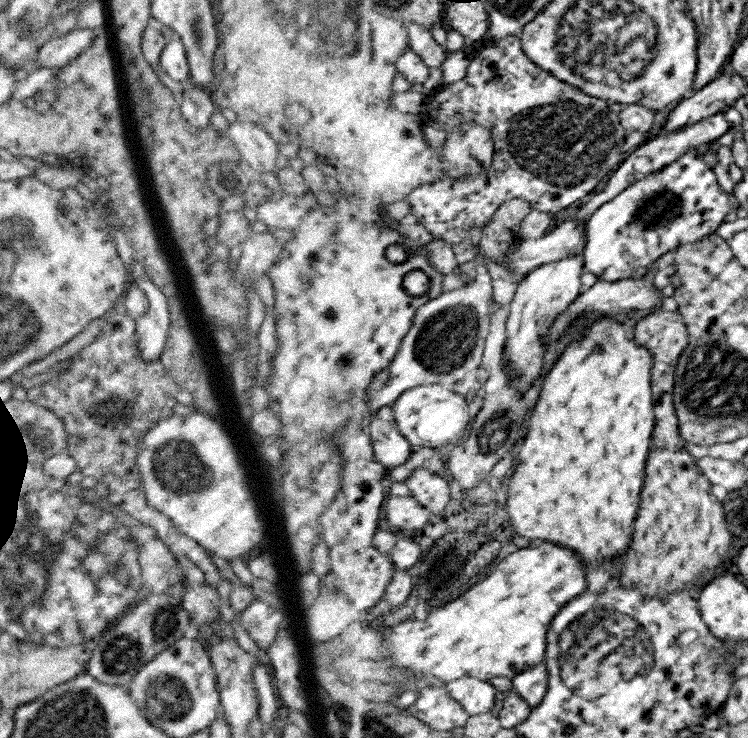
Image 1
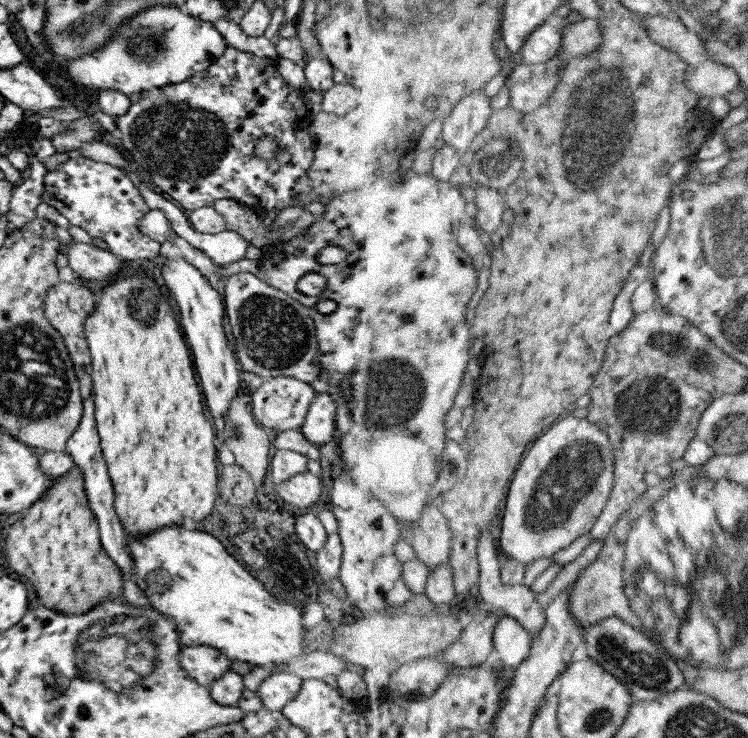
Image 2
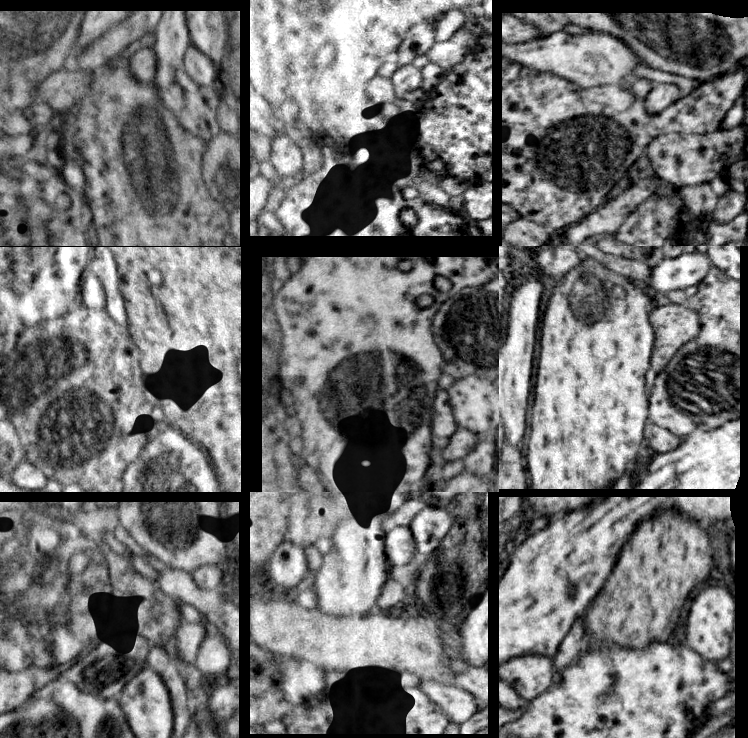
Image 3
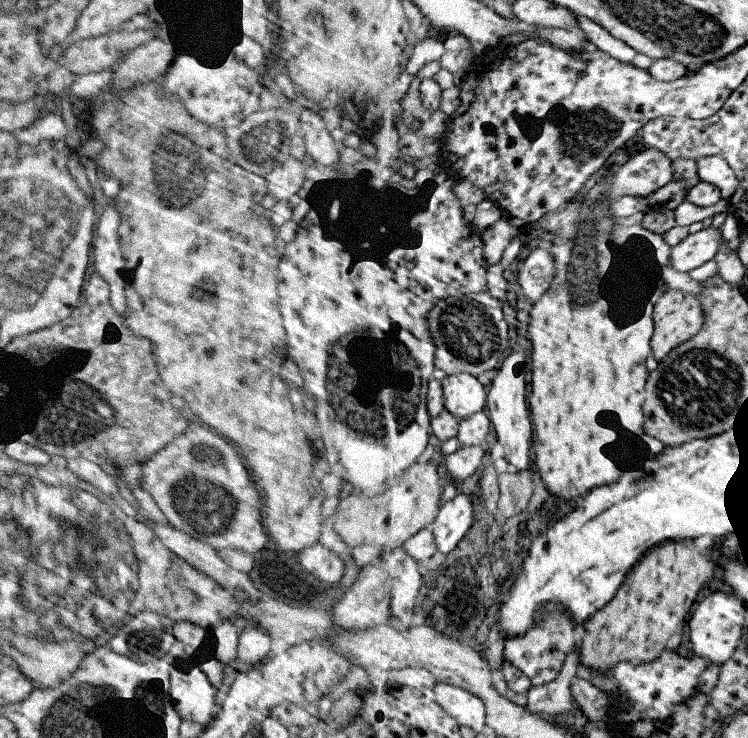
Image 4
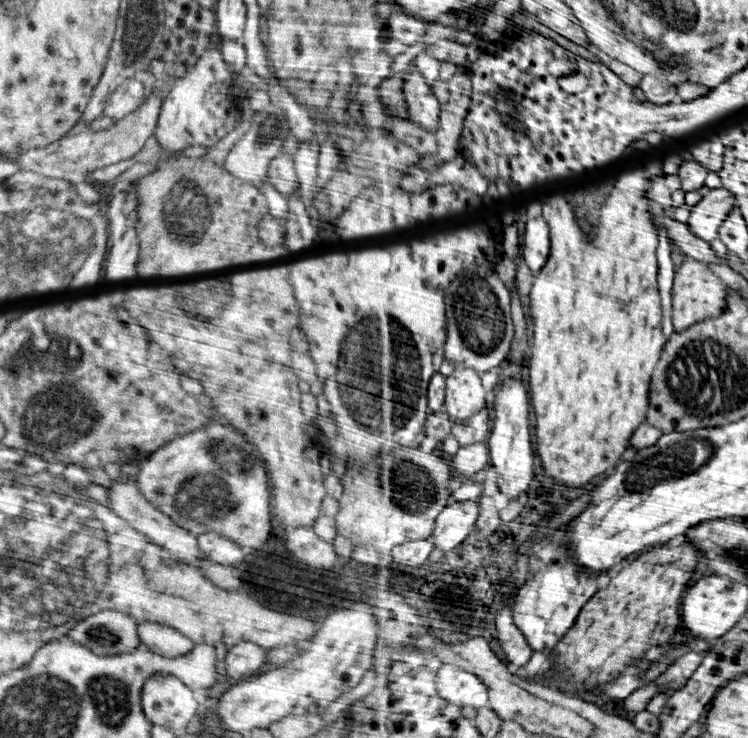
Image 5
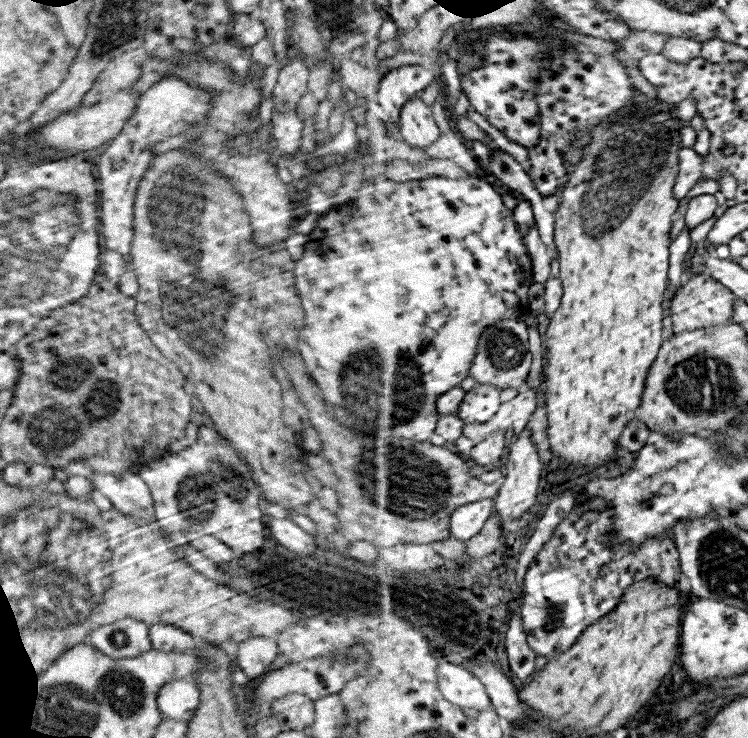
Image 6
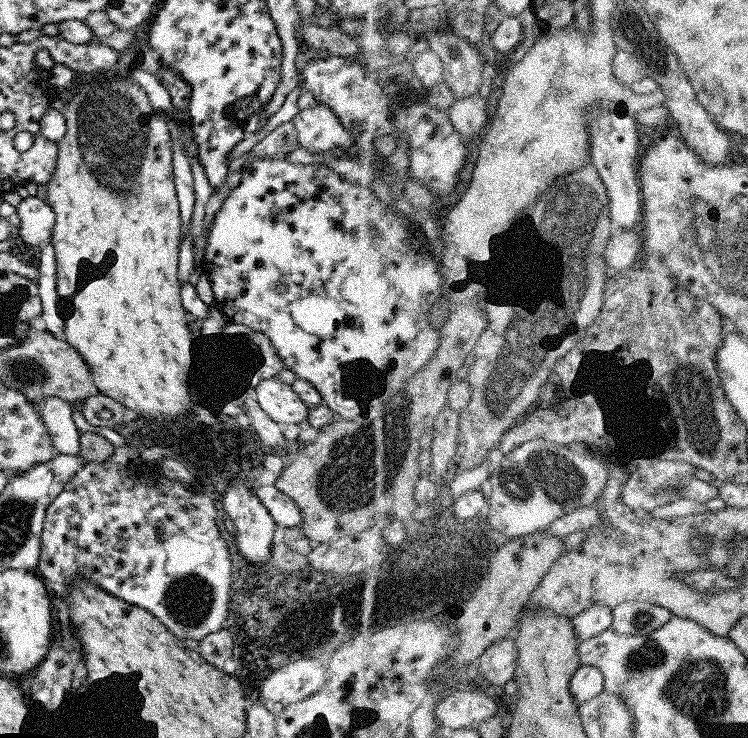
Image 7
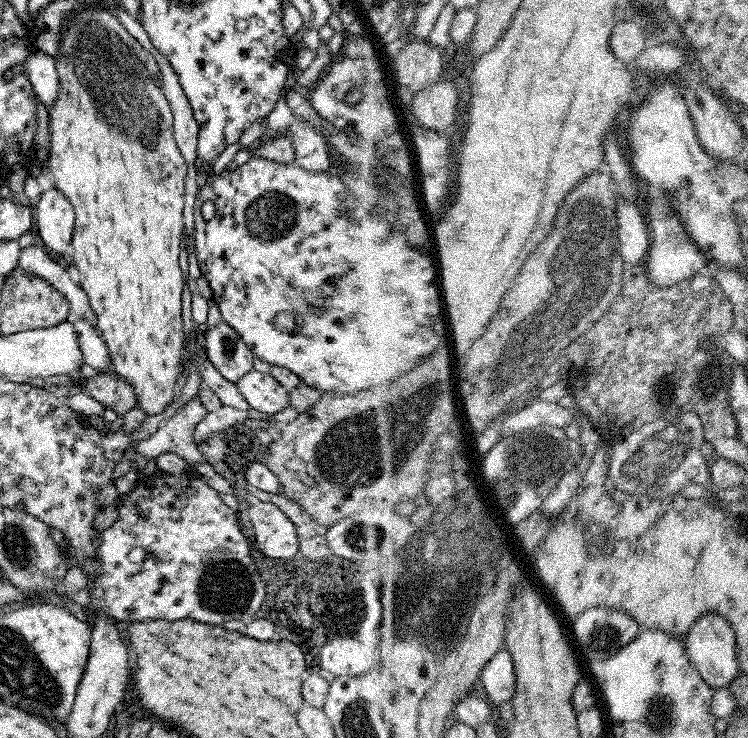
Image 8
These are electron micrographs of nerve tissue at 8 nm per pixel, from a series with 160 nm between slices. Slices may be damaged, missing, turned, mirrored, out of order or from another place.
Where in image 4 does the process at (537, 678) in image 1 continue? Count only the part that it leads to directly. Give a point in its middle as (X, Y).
(540, 654)

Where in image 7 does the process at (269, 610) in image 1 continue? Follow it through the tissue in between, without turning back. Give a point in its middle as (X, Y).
(501, 663)

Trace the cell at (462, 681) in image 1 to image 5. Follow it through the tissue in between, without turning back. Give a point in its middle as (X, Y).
(457, 686)

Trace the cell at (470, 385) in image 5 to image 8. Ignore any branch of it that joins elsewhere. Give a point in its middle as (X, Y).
(263, 393)

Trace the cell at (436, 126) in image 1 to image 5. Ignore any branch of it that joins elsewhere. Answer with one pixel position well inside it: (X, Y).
(559, 139)

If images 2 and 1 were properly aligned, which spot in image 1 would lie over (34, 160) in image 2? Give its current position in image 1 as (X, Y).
(717, 169)

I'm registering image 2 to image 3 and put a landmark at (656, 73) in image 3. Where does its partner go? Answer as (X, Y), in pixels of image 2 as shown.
(115, 61)

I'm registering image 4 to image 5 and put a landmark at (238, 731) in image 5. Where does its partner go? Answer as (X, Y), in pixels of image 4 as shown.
(253, 717)

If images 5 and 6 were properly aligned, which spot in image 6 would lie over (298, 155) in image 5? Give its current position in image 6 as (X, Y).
(302, 137)

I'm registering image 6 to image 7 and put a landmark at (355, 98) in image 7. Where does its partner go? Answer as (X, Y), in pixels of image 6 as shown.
(385, 103)

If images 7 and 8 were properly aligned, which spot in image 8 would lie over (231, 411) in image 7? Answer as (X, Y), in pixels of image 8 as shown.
(223, 410)

